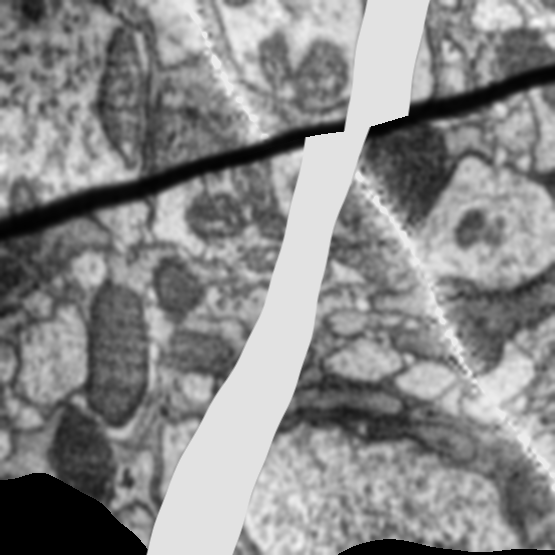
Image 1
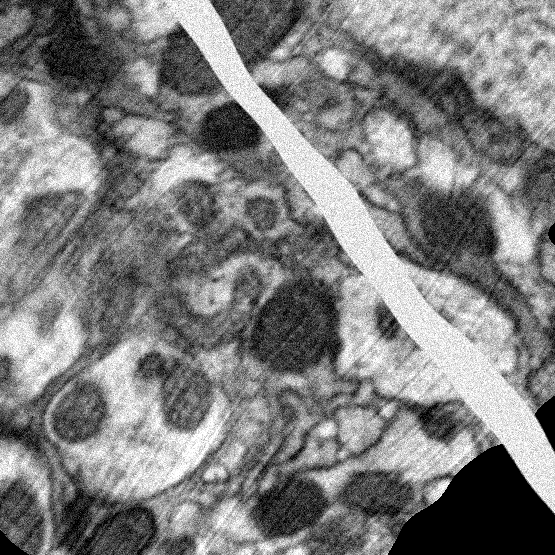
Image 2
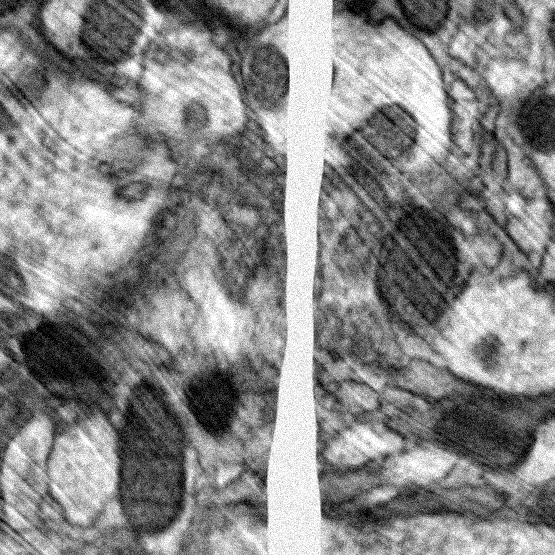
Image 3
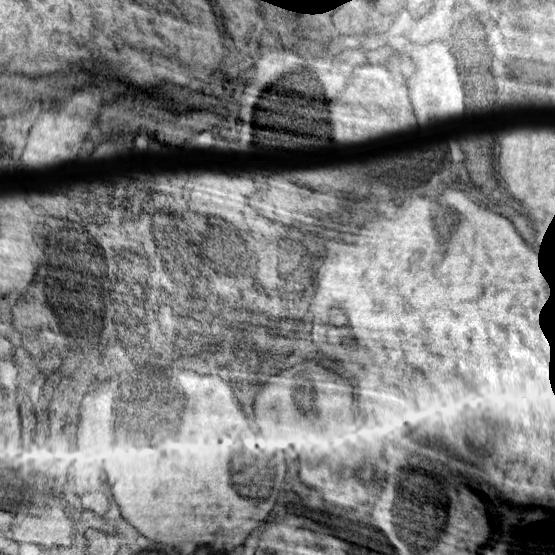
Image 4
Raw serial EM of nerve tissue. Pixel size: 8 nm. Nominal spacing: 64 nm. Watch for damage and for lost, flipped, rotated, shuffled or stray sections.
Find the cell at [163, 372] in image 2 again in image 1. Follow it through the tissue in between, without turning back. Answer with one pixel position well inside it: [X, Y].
[288, 12]

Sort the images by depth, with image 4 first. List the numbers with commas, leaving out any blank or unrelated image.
4, 3, 2, 1

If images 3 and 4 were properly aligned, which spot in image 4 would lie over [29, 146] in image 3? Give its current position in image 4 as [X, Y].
[433, 367]

